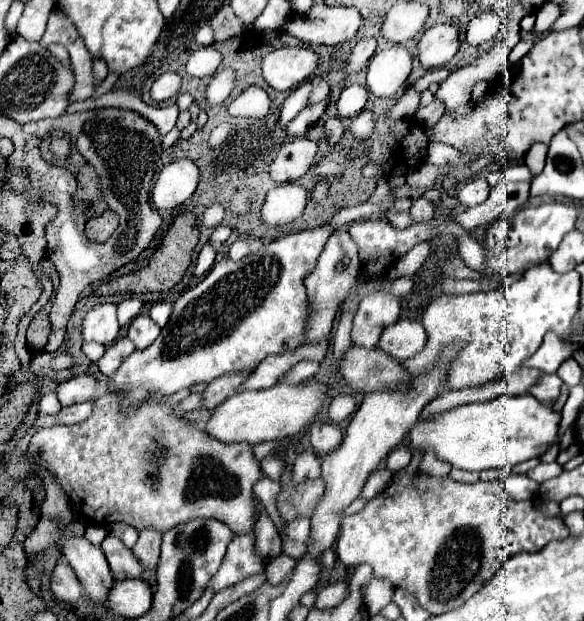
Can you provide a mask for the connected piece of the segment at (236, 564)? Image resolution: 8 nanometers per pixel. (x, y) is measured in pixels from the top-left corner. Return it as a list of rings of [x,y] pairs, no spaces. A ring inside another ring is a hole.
[[[254,532],[232,536],[226,556],[220,564],[220,570],[208,582],[208,588],[214,594],[238,584],[240,580],[246,580],[248,576],[254,576],[266,570],[266,562],[254,550],[254,540],[256,540]]]

